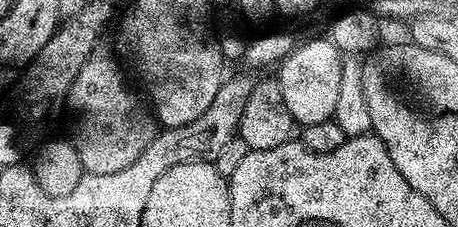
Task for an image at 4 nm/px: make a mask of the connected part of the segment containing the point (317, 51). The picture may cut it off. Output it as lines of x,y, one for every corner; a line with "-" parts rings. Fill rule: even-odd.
326,36
312,38
309,42
298,45
279,63
278,81
282,88
282,100
290,108
290,116
297,127
319,124
334,116
338,101
338,91
342,85
344,58
338,48

